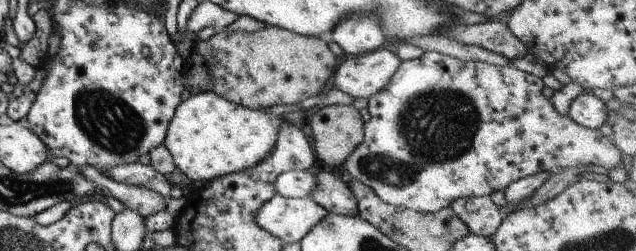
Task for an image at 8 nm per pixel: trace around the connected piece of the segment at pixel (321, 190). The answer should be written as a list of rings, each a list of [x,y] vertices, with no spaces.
[[[314,169],[314,174],[316,186],[310,192],[309,198],[320,204],[326,210],[326,213],[342,216],[357,215],[354,194],[335,173],[321,172],[319,169]]]

